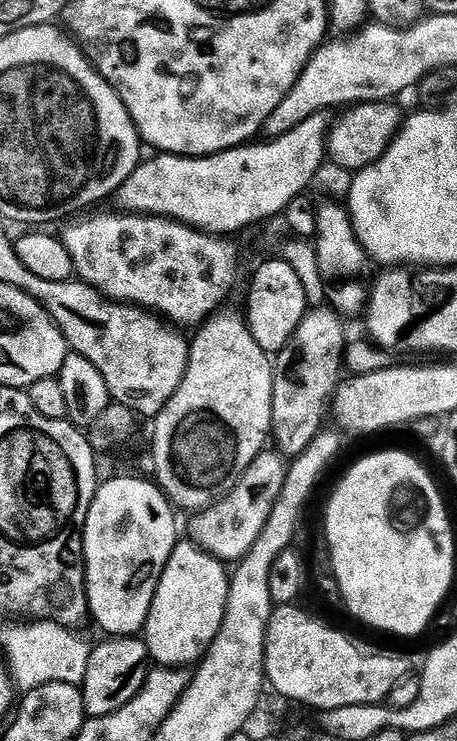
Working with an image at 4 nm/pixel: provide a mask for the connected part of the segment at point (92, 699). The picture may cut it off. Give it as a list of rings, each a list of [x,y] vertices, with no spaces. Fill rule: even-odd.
[[[131,636],[104,638],[100,645],[93,647],[88,653],[86,662],[86,678],[82,685],[84,694],[84,710],[89,717],[114,714],[114,710],[122,710],[138,690],[146,682],[150,671],[148,647],[143,639]]]

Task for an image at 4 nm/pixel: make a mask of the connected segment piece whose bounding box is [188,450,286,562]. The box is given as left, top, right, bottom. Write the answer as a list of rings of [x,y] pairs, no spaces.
[[[265,450],[242,474],[235,488],[226,496],[220,497],[215,504],[201,508],[188,524],[191,543],[208,552],[214,559],[221,562],[239,562],[252,549],[254,542],[262,534],[266,522],[270,518],[270,510],[274,502],[282,494],[284,485],[285,461],[274,450]]]

